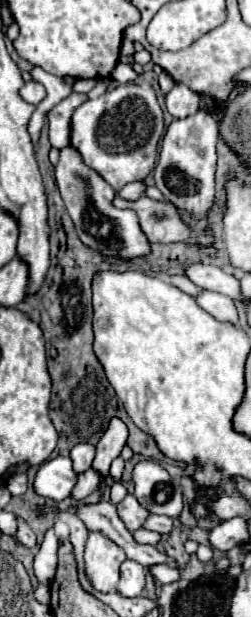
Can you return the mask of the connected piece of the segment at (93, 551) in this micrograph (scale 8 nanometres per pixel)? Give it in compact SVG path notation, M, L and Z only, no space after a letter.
M89 532L85 546L87 576L101 592L115 590L119 582L119 566L127 560L125 552L101 532Z

